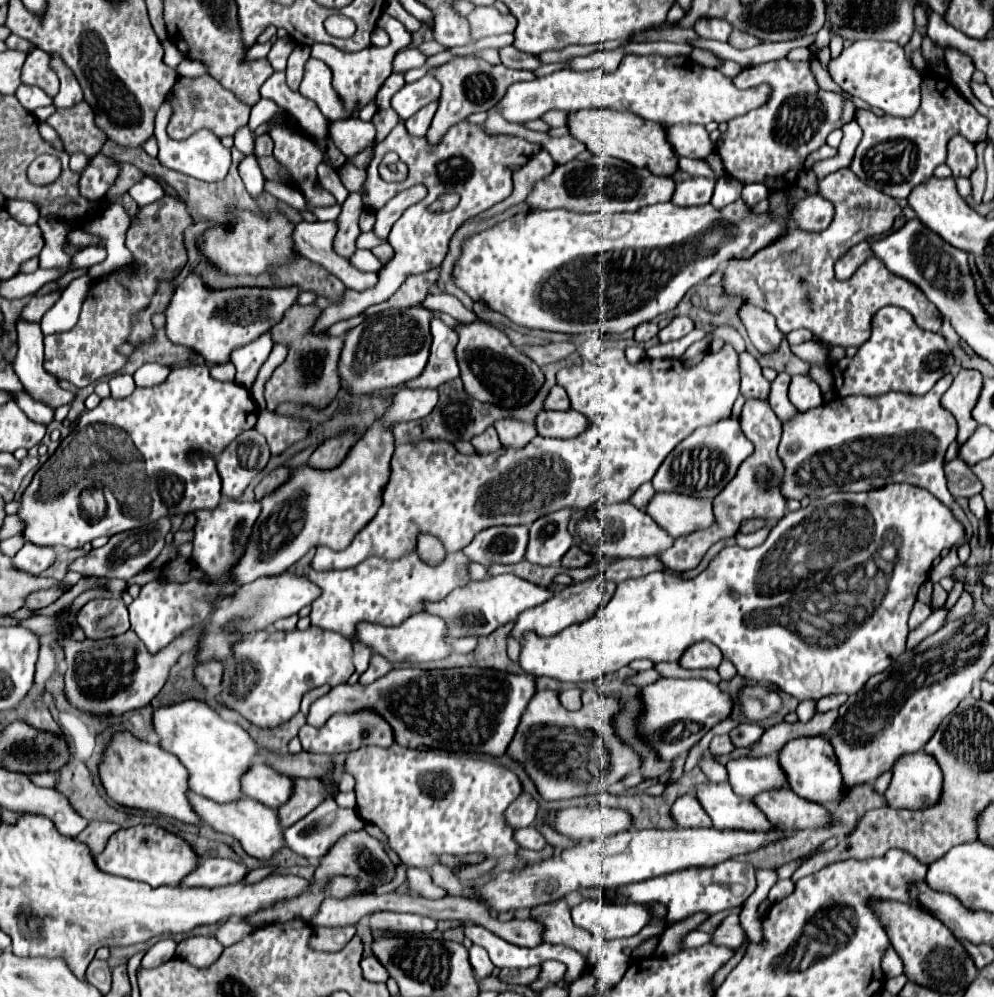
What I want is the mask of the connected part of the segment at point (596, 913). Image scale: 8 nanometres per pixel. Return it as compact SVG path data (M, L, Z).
M583 900L571 908L573 924L591 932L595 938L617 940L635 936L649 924L649 910L641 904L609 904L605 900Z

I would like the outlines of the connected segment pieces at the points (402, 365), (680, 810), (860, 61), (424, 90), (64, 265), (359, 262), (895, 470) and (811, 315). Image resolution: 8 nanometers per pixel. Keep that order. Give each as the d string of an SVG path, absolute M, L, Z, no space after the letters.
M403 308L403 310L383 310L379 314L367 316L365 322L351 328L345 338L345 346L339 360L341 380L355 392L397 388L405 382L417 378L429 360L431 332L429 318L441 316L433 310L423 308Z
M693 794L679 796L671 808L671 814L677 826L681 828L711 828L713 826L711 818L707 818L707 812L703 810L703 806L697 802Z
M853 42L843 48L841 56L829 64L831 78L849 94L865 100L869 106L883 110L885 114L909 118L919 108L919 84L921 76L905 58L905 52L895 42Z
M425 74L421 80L413 84L405 84L399 92L395 92L395 96L391 98L391 108L403 120L407 120L411 118L411 114L421 110L423 106L437 102L439 94L441 94L439 82L431 74Z
M41 218L39 228L45 238L45 246L39 254L39 268L57 268L57 270L75 270L71 266L71 256L65 252L69 226L55 222L53 218Z
M357 250L353 256L351 256L351 264L357 266L359 270L365 270L365 272L379 272L381 270L381 262L375 258L375 254L371 250Z
M947 374L943 380L939 380L925 396L909 396L909 394L883 394L883 398L863 398L863 396L839 396L829 402L823 402L821 406L801 412L797 418L783 424L783 438L779 444L779 456L783 458L785 470L785 482L781 486L783 496L801 500L809 496L825 498L833 492L869 492L877 490L889 484L907 482L913 486L921 486L935 494L941 502L951 506L955 510L955 516L959 516L961 522L967 524L967 538L971 538L973 528L965 516L965 512L959 508L959 504L953 500L953 496L947 490L945 474L943 474L943 458L947 446L957 438L957 422L949 410L941 406L943 392L951 386L953 376Z
M841 168L819 180L817 194L835 208L831 224L823 232L803 232L787 224L785 232L775 242L755 252L751 258L729 260L723 268L725 294L731 298L745 296L747 304L773 314L785 334L795 328L807 328L831 346L859 348L869 338L873 314L887 304L911 312L919 328L939 332L943 314L927 302L927 296L915 284L891 274L879 258L869 258L847 282L835 278L835 262L849 248L891 230L895 218L901 214L897 200L881 190L865 186L849 168Z

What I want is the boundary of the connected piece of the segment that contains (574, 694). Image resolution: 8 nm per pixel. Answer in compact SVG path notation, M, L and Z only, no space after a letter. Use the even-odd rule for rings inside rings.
M569 688L569 690L561 692L559 702L561 702L567 710L579 710L579 708L581 708L581 688Z

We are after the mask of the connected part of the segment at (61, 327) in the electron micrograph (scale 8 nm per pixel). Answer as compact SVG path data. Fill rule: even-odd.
M81 276L63 290L61 298L55 302L55 306L51 310L47 310L47 314L41 320L43 334L57 334L57 332L71 330L71 326L75 326L81 304L87 296L89 282L91 282L89 276Z

